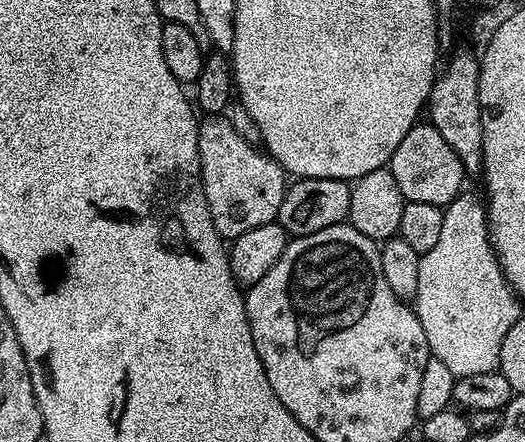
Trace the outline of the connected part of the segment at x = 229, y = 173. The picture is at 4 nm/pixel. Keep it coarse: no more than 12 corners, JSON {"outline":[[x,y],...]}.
{"outline":[[224,116],[197,134],[215,231],[276,221],[281,164]]}

